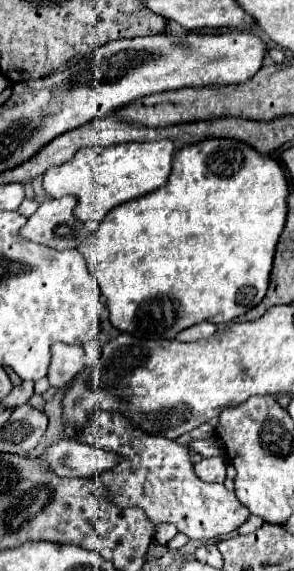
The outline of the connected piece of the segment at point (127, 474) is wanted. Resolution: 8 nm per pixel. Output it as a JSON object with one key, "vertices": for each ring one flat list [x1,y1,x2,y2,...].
{"vertices":[[101,411,93,415,93,421,81,433,81,439,97,449,115,451,125,459,113,471,97,477,109,489,109,497,117,501,117,505,141,507,151,521,169,521,189,539,209,541,217,535,231,533,249,517,249,509,245,509,235,493,227,491,223,483,205,483,195,475,189,449,177,441,161,435,147,435,121,415]]}

